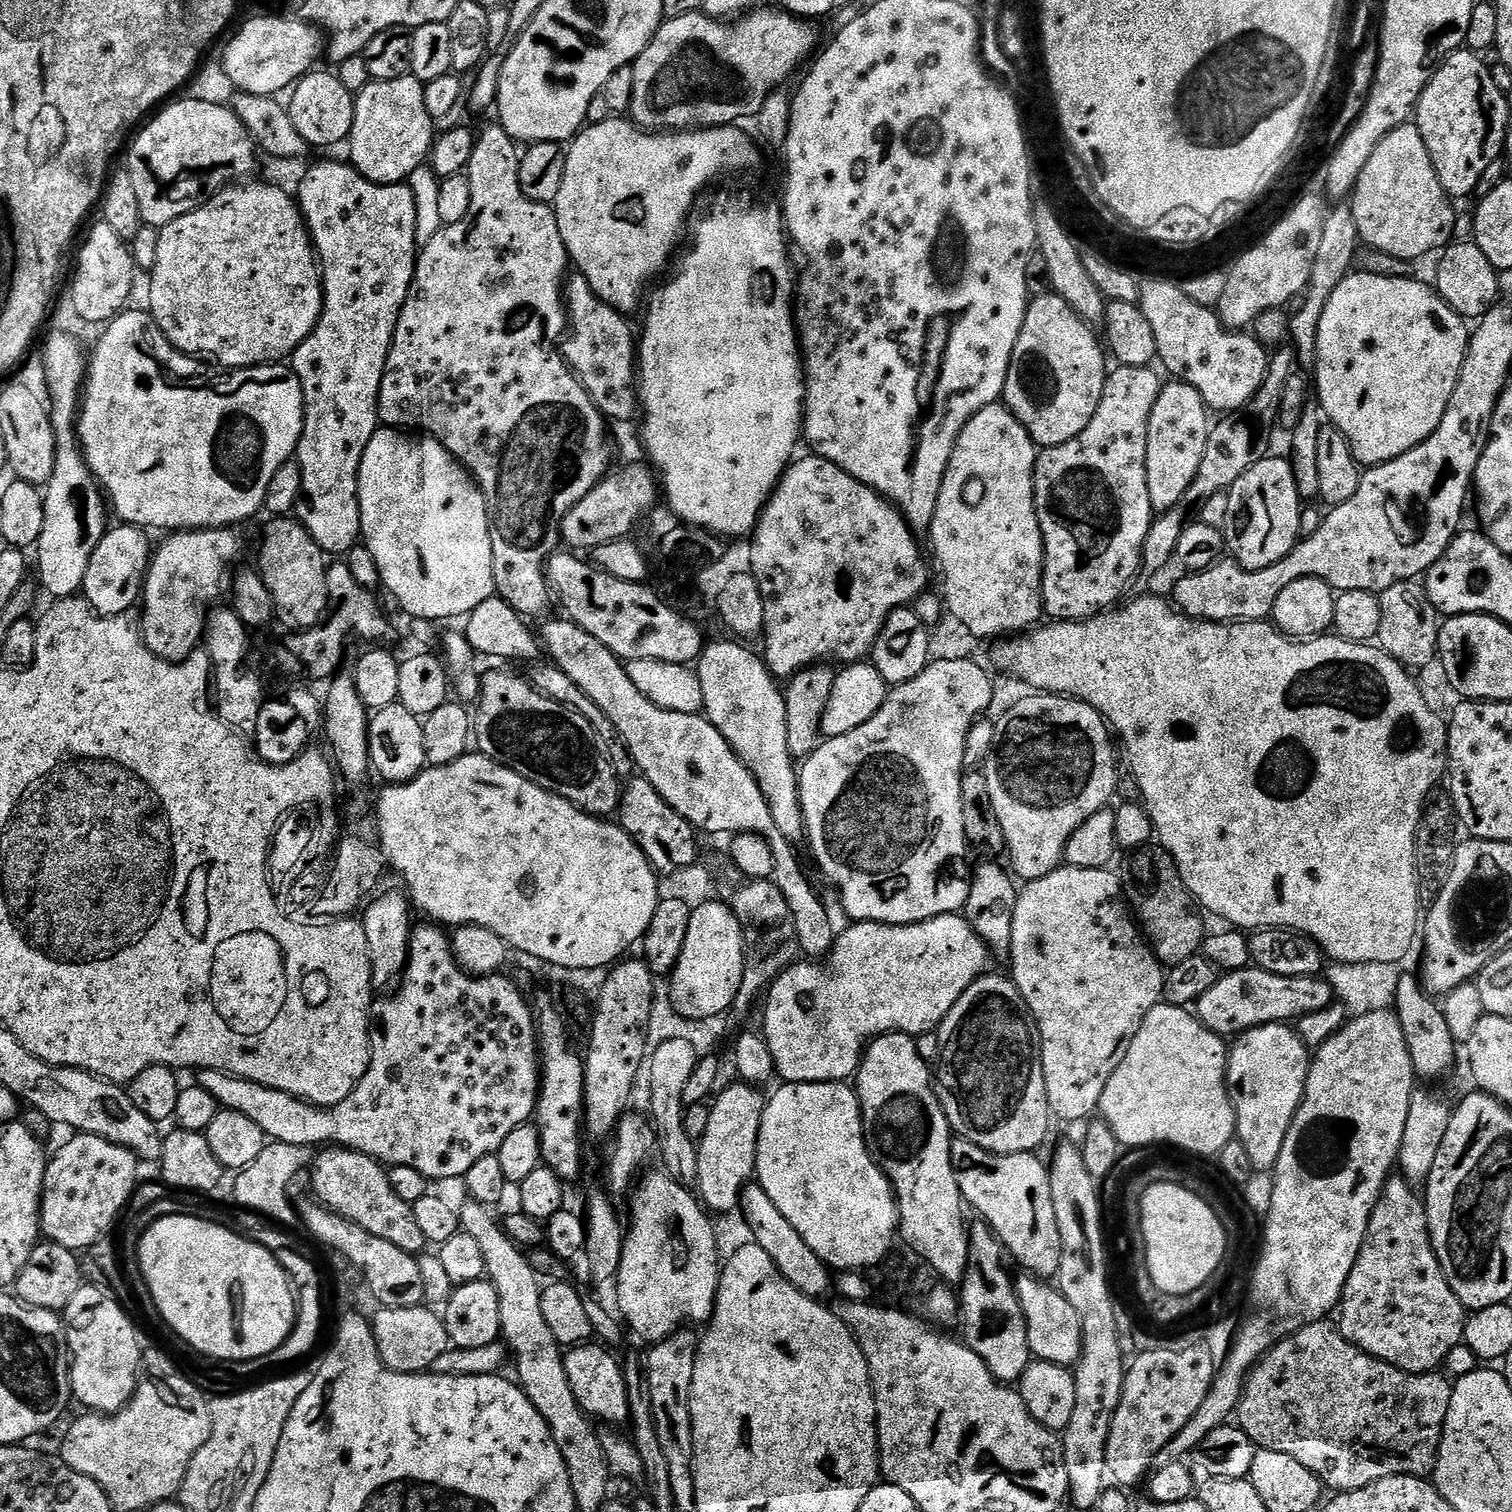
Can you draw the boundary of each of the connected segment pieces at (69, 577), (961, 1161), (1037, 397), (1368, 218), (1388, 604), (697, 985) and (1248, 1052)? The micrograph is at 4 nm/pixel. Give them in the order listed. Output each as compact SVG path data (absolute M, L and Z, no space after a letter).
M60 332L49 338L44 348L44 380L48 383L47 399L56 435L56 457L54 474L43 489L46 522L42 522L42 534L34 546L34 572L40 575L41 586L52 598L72 598L83 589L90 554L94 554L106 531L106 496L78 447L78 409L86 380L86 352L80 349L74 337Z
M963 1138L953 1139L952 1165L958 1182L961 1197L969 1205L976 1207L981 1221L989 1224L996 1234L996 1239L1007 1253L1020 1264L1025 1264L1031 1275L1041 1278L1055 1277L1062 1258L1062 1238L1058 1234L1058 1218L1054 1218L1054 1198L1050 1194L1050 1168L1039 1160L1039 1155L1031 1152L1022 1154L998 1154L988 1152L982 1146Z
M1045 294L1029 303L1018 342L1014 342L1002 403L1026 426L1037 449L1070 442L1070 438L1086 430L1098 410L1106 375L1106 352L1101 337L1092 332L1093 325L1086 323L1061 296Z
M1412 122L1390 130L1390 134L1378 142L1374 154L1370 154L1370 162L1366 162L1356 187L1350 193L1350 205L1359 239L1369 248L1377 248L1386 254L1394 254L1394 258L1409 262L1417 262L1427 252L1439 253L1453 239L1456 212L1451 203L1453 201L1441 186L1438 174L1430 162L1426 142L1422 142L1422 134Z
M1419 579L1403 580L1379 593L1382 606L1382 626L1379 647L1409 670L1428 668L1438 656L1441 617L1430 602L1428 589Z
M716 898L707 900L692 910L690 930L686 930L686 946L682 946L682 954L670 977L672 1006L688 1020L723 1017L731 1009L738 986L742 986L746 929L731 907L718 901Z
M1287 1023L1252 1028L1240 1033L1231 1045L1228 1054L1228 1097L1236 1115L1235 1139L1246 1146L1257 1173L1271 1173L1275 1169L1286 1134L1294 1122L1294 1114L1304 1100L1309 1063L1308 1045L1299 1031Z

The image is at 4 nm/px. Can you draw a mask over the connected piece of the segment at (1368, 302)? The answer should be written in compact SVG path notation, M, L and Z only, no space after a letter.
M1356 270L1347 275L1338 283L1337 288L1330 294L1329 301L1322 311L1322 318L1318 323L1317 332L1317 356L1314 376L1316 376L1316 388L1314 384L1314 396L1320 399L1320 408L1329 416L1331 427L1337 428L1351 446L1354 458L1361 466L1373 464L1385 464L1426 442L1438 430L1438 422L1442 422L1442 414L1446 414L1446 406L1450 402L1450 394L1454 394L1454 386L1460 380L1460 371L1464 356L1468 353L1470 328L1464 317L1458 315L1451 306L1437 294L1435 287L1423 284L1417 278L1407 276L1379 276L1378 274L1366 274Z

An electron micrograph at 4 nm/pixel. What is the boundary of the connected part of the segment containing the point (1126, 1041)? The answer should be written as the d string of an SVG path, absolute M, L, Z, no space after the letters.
M1061 866L1055 868L1050 874L1046 874L1037 880L1027 881L1019 889L1016 905L1014 906L1014 926L1012 927L1012 956L1011 979L1016 982L1016 989L1023 996L1032 1016L1036 1020L1037 1032L1040 1035L1040 1050L1043 1058L1043 1076L1046 1078L1047 1102L1053 1117L1060 1120L1084 1120L1087 1121L1100 1106L1102 1092L1106 1088L1106 1082L1113 1076L1114 1070L1121 1064L1122 1058L1129 1050L1130 1042L1141 1028L1146 1014L1153 1006L1161 1003L1164 993L1165 969L1162 967L1156 955L1153 954L1151 945L1144 939L1137 921L1124 897L1122 880L1108 868L1074 868Z

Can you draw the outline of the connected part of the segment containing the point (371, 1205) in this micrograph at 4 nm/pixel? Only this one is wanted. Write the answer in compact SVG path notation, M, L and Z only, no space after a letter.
M328 1146L315 1155L311 1172L315 1199L324 1207L412 1255L425 1251L428 1243L415 1221L412 1206L394 1193L387 1169L379 1161L350 1148Z

